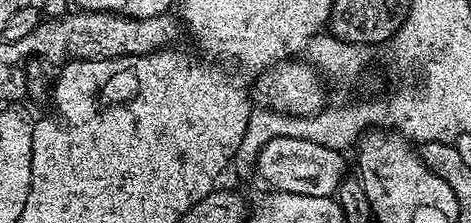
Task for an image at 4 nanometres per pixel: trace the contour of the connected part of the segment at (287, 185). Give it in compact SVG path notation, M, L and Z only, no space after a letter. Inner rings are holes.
M275 137L261 149L255 164L255 172L278 193L293 193L307 197L332 197L346 179L344 173L345 154L322 143L297 137Z

